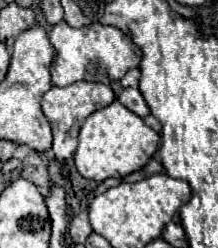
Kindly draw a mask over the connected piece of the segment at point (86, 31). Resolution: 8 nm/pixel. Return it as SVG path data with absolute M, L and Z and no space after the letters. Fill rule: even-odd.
M61 21L53 27L49 37L57 51L51 63L51 79L53 79L53 85L57 87L65 87L77 81L101 81L109 85L111 81L119 81L129 69L137 67L141 61L139 47L135 47L133 41L117 27L91 23L75 29L75 27L69 27L65 21Z

